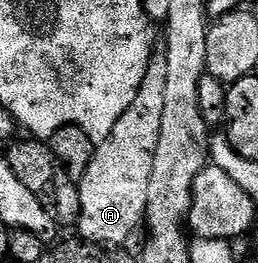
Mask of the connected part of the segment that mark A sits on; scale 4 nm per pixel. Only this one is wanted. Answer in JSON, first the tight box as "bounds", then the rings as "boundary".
{"bounds":[76,52,167,246],"boundary":[[[154,52],[134,102],[119,117],[111,135],[94,148],[92,161],[79,179],[80,219],[76,228],[80,231],[80,238],[88,244],[118,246],[115,244],[123,242],[144,222],[148,184],[151,183],[159,135],[162,134],[167,76],[164,52]]]}

